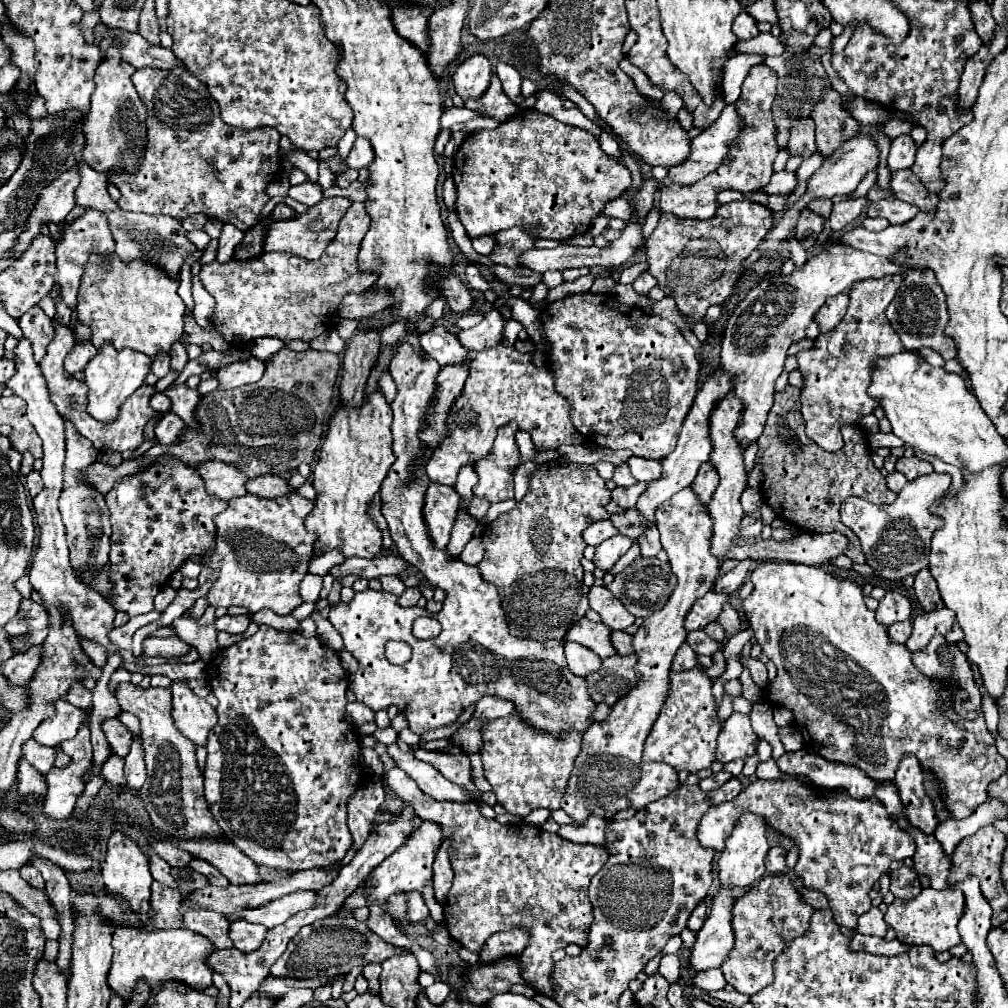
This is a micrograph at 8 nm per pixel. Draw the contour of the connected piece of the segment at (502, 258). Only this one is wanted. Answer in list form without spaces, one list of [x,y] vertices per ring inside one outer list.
[[[510,228],[496,234],[496,248],[490,254],[490,260],[504,264],[508,268],[518,268],[518,258],[524,250],[534,248],[534,236],[526,228]]]

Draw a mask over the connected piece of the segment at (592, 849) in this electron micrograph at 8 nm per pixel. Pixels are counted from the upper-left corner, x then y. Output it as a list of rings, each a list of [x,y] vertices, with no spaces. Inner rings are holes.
[[[392,768],[386,776],[386,782],[390,790],[404,804],[410,804],[410,808],[414,808],[420,820],[430,820],[442,828],[442,840],[452,838],[452,844],[448,848],[448,858],[454,870],[454,880],[444,904],[444,926],[448,928],[450,936],[456,942],[460,942],[466,950],[480,952],[484,942],[492,934],[506,932],[512,928],[524,928],[530,934],[530,940],[528,946],[524,948],[524,956],[520,958],[522,978],[538,994],[554,1000],[556,986],[550,980],[550,974],[554,970],[552,952],[558,948],[566,948],[568,944],[578,944],[580,948],[586,946],[586,936],[592,924],[592,904],[588,900],[588,884],[590,878],[608,860],[608,850],[604,846],[574,844],[562,840],[558,834],[550,834],[526,822],[508,824],[508,826],[498,824],[496,820],[484,818],[478,810],[478,804],[474,802],[466,802],[466,804],[454,804],[448,800],[438,802],[426,796],[424,792],[420,792],[414,780],[410,780],[400,768]]]

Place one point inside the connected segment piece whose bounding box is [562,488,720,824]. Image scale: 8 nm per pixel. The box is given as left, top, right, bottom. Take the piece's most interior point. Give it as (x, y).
(609, 773)

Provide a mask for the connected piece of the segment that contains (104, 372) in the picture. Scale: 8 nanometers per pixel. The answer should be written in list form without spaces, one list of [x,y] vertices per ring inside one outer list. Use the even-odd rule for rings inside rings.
[[[102,344],[98,354],[86,364],[84,374],[86,374],[86,384],[90,388],[88,392],[88,412],[96,420],[110,422],[118,416],[122,402],[138,390],[138,386],[144,384],[146,374],[150,372],[150,358],[138,350],[122,348],[116,350],[112,344]]]

